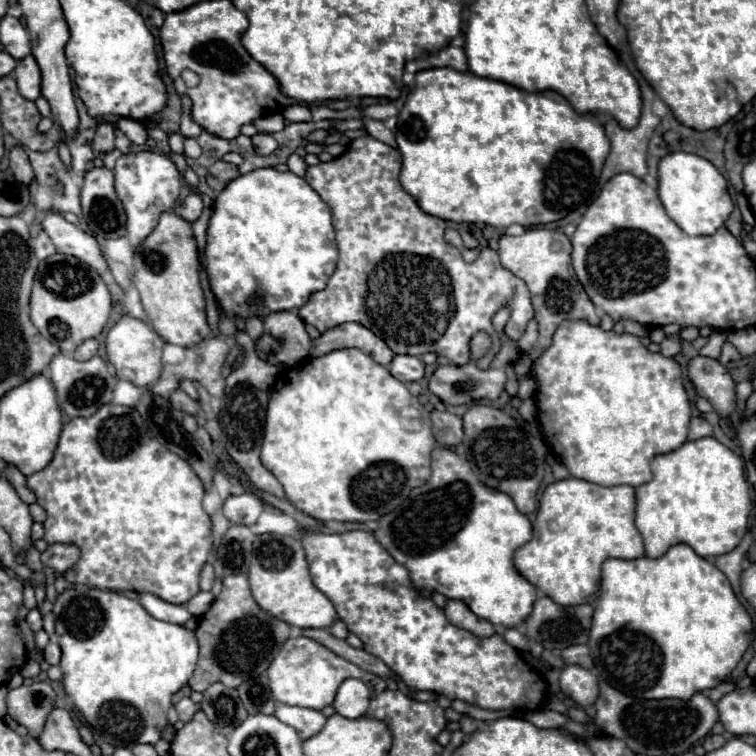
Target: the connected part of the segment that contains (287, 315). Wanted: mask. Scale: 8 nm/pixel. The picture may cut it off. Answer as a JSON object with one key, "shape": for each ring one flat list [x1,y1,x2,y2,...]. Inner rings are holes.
{"shape":[[294,310,272,312,262,318,264,332,256,340,256,356,268,364,300,364,310,350,310,336]]}

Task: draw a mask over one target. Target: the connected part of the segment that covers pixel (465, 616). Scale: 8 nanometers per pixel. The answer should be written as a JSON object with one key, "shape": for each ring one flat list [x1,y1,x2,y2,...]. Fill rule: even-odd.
{"shape":[[448,600,444,606,444,614,446,618,458,626,458,628,466,628,476,636,492,636,496,630,488,620,480,620,464,602,460,600]]}

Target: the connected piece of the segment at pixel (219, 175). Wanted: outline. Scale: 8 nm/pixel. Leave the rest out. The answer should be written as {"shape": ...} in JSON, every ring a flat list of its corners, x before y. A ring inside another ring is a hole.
{"shape":[[216,162,216,164,212,164,210,168,208,168,208,176,206,176,206,182,208,182,208,186,214,190,214,192,220,192,230,180,234,180,234,178,238,178,240,176,240,172,238,172,238,168,234,166,234,164,228,164,228,162]]}

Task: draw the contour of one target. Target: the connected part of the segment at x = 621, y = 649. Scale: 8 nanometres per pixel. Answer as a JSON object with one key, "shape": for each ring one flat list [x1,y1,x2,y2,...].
{"shape":[[676,544,660,558,608,558,602,564,602,588,588,648,600,676,628,696,690,700,696,692,718,686,744,656,750,634,752,618,732,592,728,578,710,560,696,556,688,544]]}

